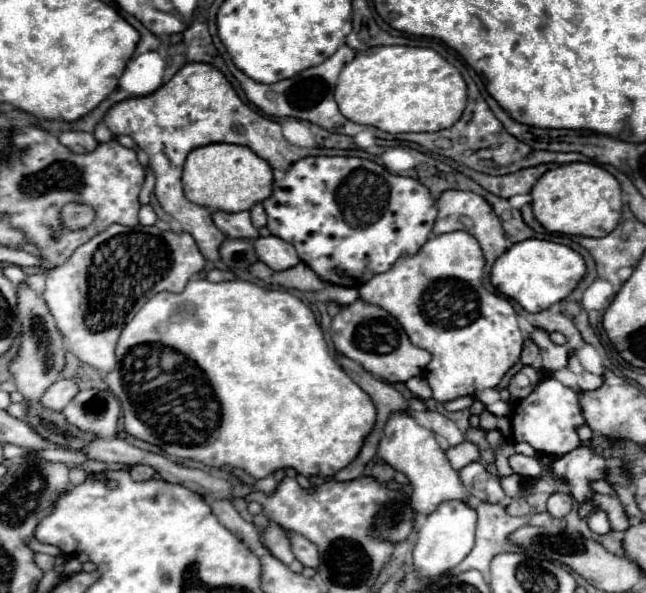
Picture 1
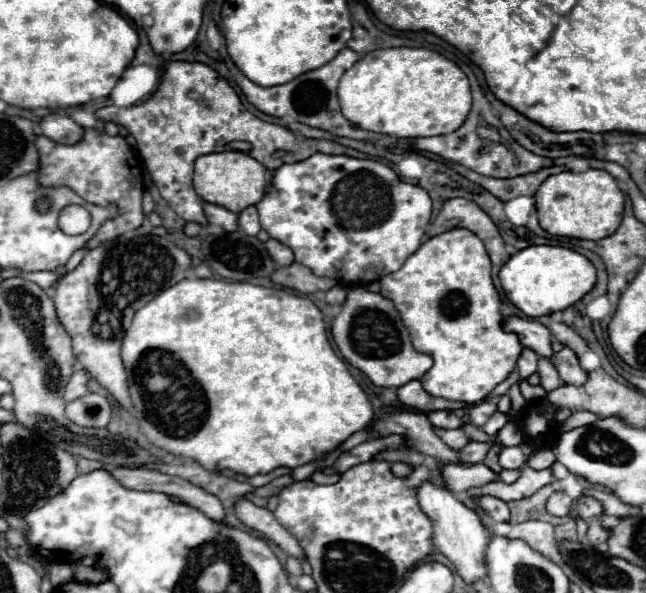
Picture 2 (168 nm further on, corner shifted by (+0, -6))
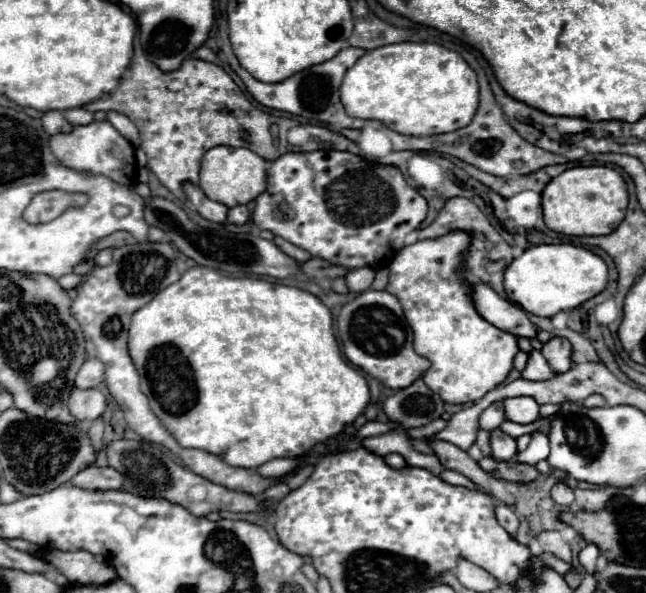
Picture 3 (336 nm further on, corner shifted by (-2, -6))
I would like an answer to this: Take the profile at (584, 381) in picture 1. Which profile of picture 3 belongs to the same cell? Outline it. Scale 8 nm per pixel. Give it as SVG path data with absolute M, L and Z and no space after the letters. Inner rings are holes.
M554 337L550 339L544 349L542 349L542 355L546 357L548 365L552 367L554 373L564 373L568 369L572 369L574 361L572 361L572 345L568 339L560 339L560 337Z

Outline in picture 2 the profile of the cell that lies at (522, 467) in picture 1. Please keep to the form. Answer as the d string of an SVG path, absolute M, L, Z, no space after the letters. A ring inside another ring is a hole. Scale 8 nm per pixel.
M502 447L500 451L500 465L504 469L518 469L526 461L526 455L522 453L520 447Z

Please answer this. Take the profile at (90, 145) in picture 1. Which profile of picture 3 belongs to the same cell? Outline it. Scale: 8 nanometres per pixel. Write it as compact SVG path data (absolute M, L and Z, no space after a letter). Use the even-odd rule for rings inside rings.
M48 111L48 113L44 113L42 127L44 127L44 131L48 131L48 135L72 131L72 125L66 121L66 117L60 111Z

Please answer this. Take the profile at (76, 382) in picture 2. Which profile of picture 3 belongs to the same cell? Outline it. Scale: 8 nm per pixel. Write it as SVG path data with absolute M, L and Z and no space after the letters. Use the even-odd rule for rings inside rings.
M86 359L76 375L74 387L92 389L92 387L98 387L100 381L104 381L104 365L98 359Z

